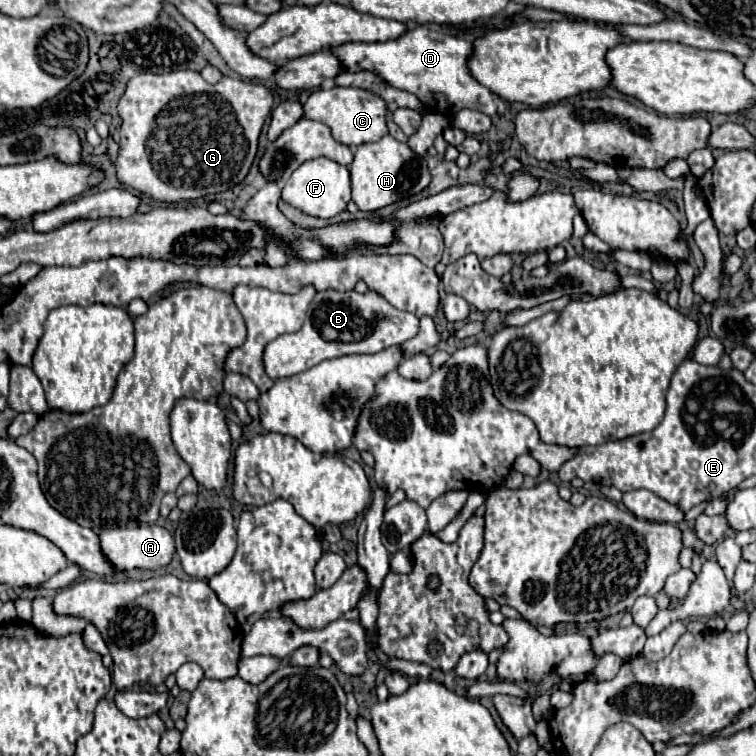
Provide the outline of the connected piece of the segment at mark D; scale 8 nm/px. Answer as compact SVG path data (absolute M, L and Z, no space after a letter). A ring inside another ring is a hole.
M414 24L396 40L386 42L346 42L328 48L336 54L344 72L374 72L384 78L392 88L412 92L424 106L424 112L436 112L442 116L454 116L462 108L478 110L488 116L502 114L506 102L492 94L488 88L478 84L466 66L472 54L472 42L454 34L444 34L430 28L430 24Z

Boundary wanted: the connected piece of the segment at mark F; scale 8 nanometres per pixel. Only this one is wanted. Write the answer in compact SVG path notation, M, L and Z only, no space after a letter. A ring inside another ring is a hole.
M328 158L308 160L298 166L288 178L286 186L282 188L282 200L308 216L332 218L338 212L346 210L346 204L350 202L350 172L346 166L340 166Z

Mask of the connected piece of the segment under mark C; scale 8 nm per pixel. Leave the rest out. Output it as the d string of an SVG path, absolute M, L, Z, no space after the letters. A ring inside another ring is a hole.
M334 86L330 90L316 90L308 96L308 100L304 104L304 118L326 124L332 130L334 140L338 140L340 144L346 144L350 148L356 148L366 142L376 142L384 134L388 134L386 112L388 112L386 102L380 96L376 96L368 90L340 88L340 86Z

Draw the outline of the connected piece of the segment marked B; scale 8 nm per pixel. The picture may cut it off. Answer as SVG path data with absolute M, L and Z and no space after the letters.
M320 290L310 302L312 310L298 332L282 334L272 340L264 350L266 374L274 380L280 376L300 374L322 360L346 356L352 352L374 354L384 350L386 346L402 344L416 336L418 318L410 312L394 308L384 296L368 290L364 294L358 292L338 292L338 290Z

